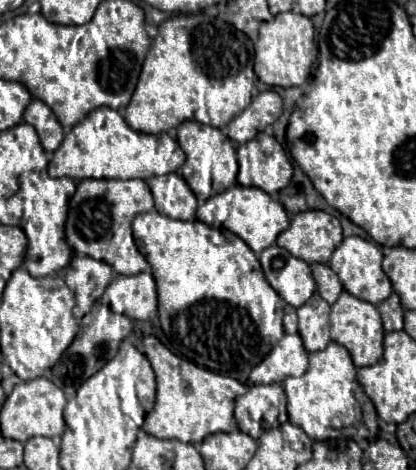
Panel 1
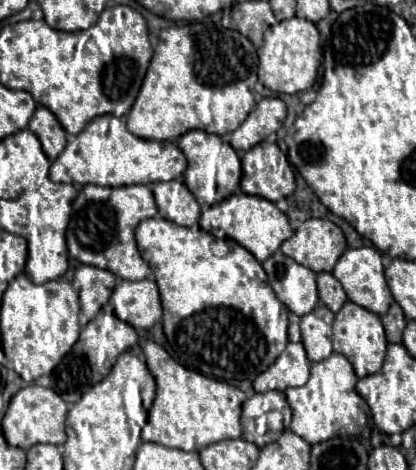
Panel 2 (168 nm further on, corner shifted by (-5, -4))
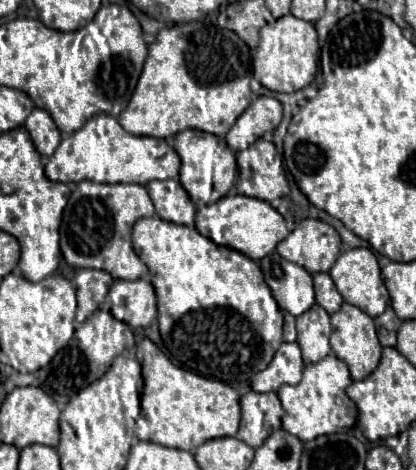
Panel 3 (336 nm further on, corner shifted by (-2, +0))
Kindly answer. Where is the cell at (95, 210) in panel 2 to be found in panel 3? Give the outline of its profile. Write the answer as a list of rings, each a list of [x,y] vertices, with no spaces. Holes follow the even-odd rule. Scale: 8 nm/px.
[[[79,182],[77,190],[69,196],[69,202],[63,210],[61,222],[61,254],[65,262],[73,268],[97,268],[109,272],[115,280],[137,280],[149,274],[143,260],[135,254],[131,246],[131,228],[139,218],[153,216],[155,208],[147,194],[147,188],[141,184],[97,184],[97,182]]]

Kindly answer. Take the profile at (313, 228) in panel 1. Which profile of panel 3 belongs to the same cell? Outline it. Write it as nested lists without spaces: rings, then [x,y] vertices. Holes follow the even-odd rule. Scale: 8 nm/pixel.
[[[313,218],[299,222],[297,228],[277,246],[277,252],[285,260],[303,266],[309,274],[329,272],[339,250],[341,238],[335,228]]]

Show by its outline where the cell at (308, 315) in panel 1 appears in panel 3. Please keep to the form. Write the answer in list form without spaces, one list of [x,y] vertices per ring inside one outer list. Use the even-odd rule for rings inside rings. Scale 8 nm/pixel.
[[[313,304],[305,314],[297,318],[297,344],[301,346],[301,356],[305,364],[319,362],[331,352],[329,334],[329,314],[319,304]]]

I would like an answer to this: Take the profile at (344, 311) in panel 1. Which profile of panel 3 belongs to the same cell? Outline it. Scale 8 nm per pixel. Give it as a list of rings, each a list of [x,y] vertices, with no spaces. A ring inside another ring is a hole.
[[[343,304],[335,314],[331,314],[331,350],[333,354],[343,360],[351,372],[353,380],[367,378],[381,360],[381,344],[377,340],[377,328],[371,316],[351,304]]]

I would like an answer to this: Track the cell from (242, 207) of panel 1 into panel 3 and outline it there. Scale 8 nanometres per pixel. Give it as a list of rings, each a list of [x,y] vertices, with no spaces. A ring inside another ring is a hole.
[[[229,194],[211,206],[207,204],[199,208],[195,216],[195,228],[199,230],[201,236],[207,236],[217,246],[233,248],[249,256],[251,260],[261,260],[263,256],[271,254],[275,246],[289,234],[283,216],[269,202],[241,194]]]

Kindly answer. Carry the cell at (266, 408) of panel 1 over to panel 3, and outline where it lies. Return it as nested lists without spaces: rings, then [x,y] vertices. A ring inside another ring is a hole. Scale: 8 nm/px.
[[[251,390],[241,396],[241,426],[235,438],[259,448],[273,431],[281,428],[283,414],[285,410],[275,392],[259,394]]]

